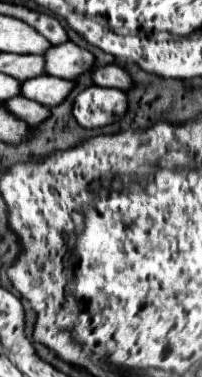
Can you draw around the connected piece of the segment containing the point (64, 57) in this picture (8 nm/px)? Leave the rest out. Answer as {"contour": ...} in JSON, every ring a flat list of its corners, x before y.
{"contour":[[73,42,51,46,43,54,43,60,45,60,45,74,51,74,63,80,77,78,81,72,89,70,93,64,93,56]]}

